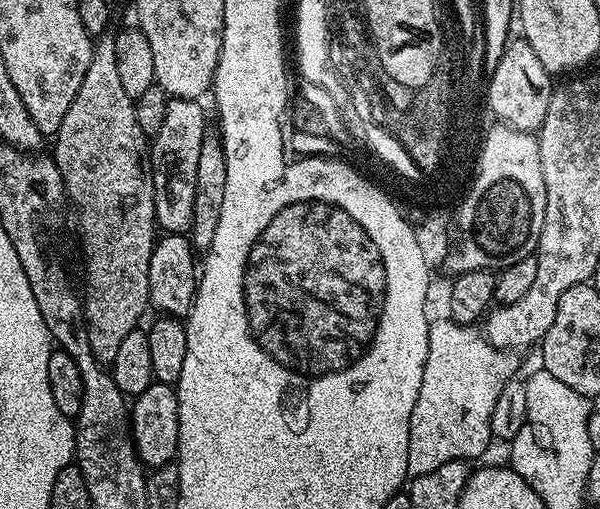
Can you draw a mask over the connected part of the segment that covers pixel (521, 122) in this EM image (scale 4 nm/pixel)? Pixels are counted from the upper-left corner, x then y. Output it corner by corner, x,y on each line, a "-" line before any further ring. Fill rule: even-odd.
523,39
509,40
502,51
497,69
487,78
486,99
490,103
488,111
497,122
509,125
512,129
521,129
523,133
539,130
546,119
546,107
550,107
550,95
554,88
553,74
542,67
534,47

